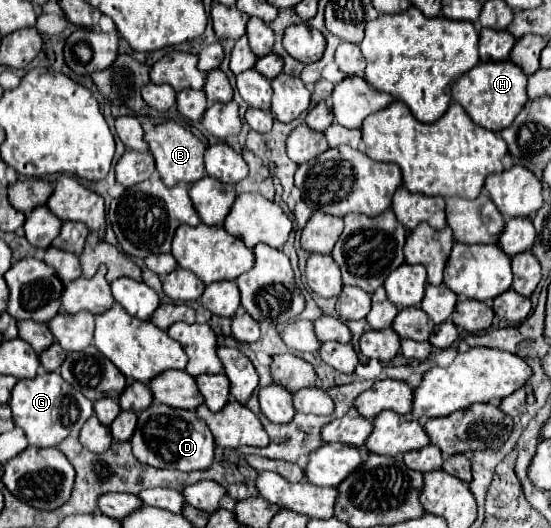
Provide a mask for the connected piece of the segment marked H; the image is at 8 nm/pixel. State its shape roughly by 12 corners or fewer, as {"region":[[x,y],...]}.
{"region":[[510,61],[478,63],[452,99],[498,133],[528,101],[526,73]]}

